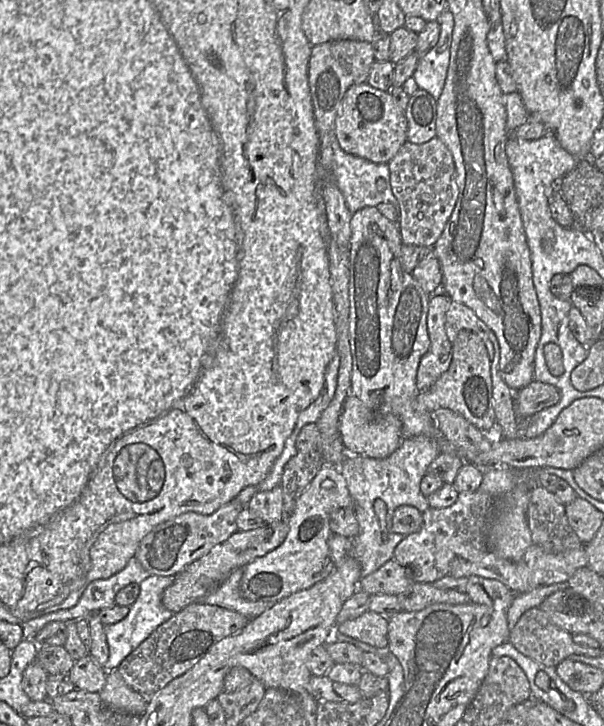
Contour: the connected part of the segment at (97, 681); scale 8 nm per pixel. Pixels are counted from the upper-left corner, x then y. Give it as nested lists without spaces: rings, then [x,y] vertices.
[[[90,655],[76,661],[68,675],[75,689],[97,693],[100,693],[107,679],[105,668],[99,666]]]

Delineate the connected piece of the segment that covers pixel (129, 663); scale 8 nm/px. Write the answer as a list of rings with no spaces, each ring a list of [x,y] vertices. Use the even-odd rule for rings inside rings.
[[[193,603],[156,628],[117,667],[124,682],[149,702],[175,678],[193,668],[219,641],[242,630],[250,619],[218,606]]]

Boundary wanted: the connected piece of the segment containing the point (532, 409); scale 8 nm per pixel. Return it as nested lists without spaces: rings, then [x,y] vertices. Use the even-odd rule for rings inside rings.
[[[536,380],[514,392],[514,412],[517,417],[531,417],[560,400],[557,387]]]

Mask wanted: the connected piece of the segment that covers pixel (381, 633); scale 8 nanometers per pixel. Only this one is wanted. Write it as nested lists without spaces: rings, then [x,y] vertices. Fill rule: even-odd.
[[[370,610],[358,618],[337,624],[335,632],[345,635],[376,648],[388,646],[389,620]]]

